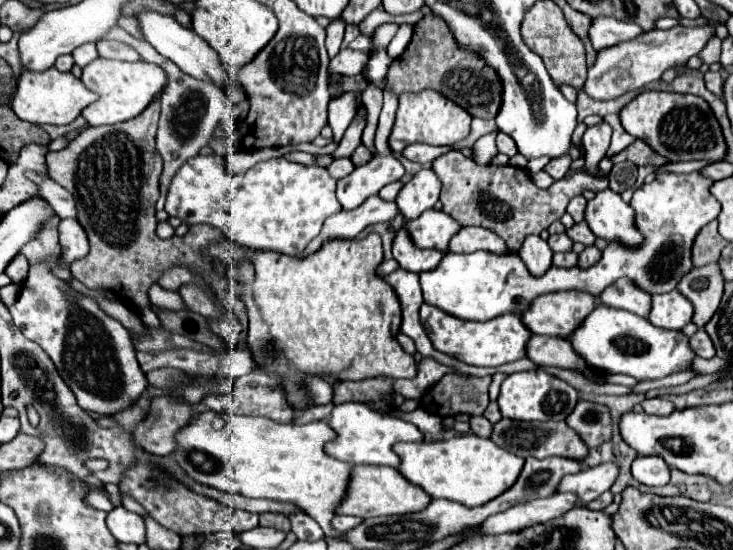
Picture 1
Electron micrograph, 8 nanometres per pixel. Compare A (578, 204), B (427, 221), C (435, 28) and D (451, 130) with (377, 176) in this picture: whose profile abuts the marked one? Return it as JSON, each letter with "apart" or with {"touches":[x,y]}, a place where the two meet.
{"A":"apart","B":"apart","C":{"touches":[391,92]},"D":{"touches":[392,127]}}

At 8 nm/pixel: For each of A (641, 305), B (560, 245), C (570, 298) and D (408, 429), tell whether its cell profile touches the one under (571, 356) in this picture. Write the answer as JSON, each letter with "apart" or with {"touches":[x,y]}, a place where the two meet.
{"A":"apart","B":"apart","C":{"touches":[549,335]},"D":"apart"}

